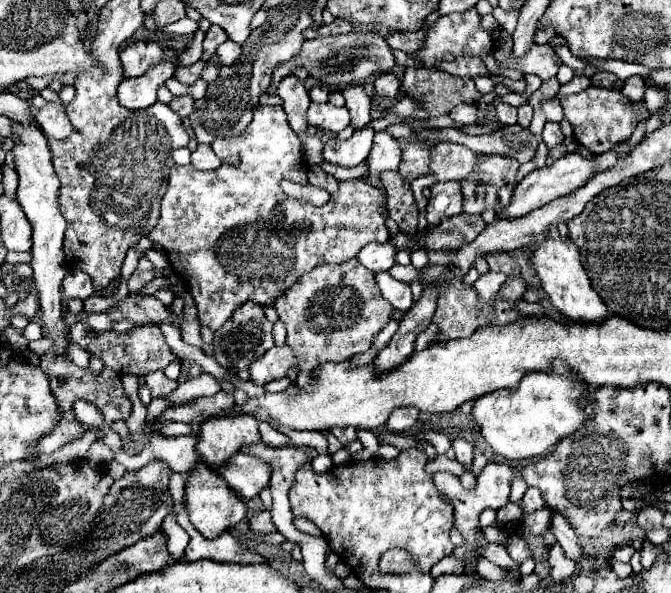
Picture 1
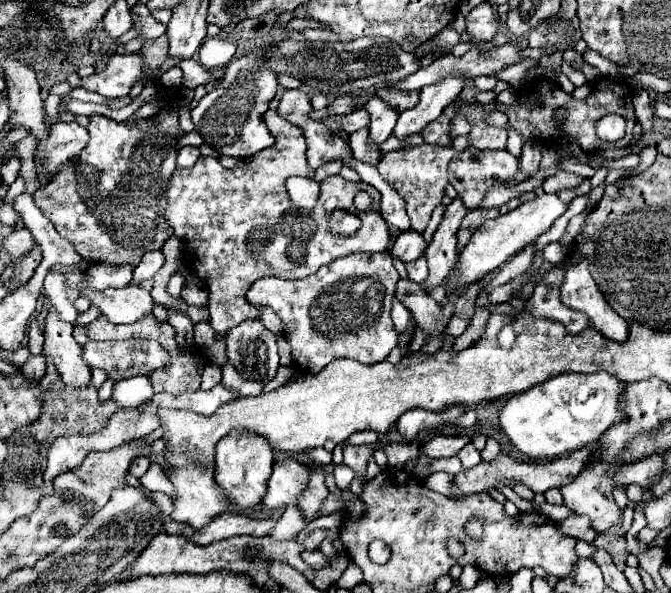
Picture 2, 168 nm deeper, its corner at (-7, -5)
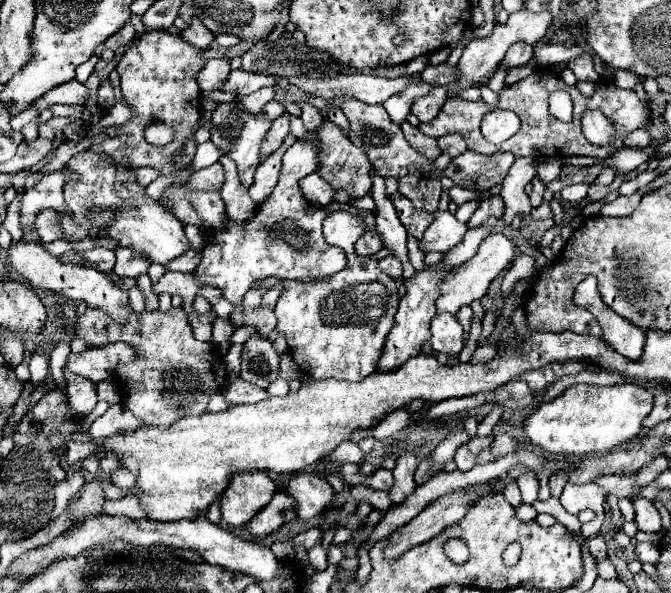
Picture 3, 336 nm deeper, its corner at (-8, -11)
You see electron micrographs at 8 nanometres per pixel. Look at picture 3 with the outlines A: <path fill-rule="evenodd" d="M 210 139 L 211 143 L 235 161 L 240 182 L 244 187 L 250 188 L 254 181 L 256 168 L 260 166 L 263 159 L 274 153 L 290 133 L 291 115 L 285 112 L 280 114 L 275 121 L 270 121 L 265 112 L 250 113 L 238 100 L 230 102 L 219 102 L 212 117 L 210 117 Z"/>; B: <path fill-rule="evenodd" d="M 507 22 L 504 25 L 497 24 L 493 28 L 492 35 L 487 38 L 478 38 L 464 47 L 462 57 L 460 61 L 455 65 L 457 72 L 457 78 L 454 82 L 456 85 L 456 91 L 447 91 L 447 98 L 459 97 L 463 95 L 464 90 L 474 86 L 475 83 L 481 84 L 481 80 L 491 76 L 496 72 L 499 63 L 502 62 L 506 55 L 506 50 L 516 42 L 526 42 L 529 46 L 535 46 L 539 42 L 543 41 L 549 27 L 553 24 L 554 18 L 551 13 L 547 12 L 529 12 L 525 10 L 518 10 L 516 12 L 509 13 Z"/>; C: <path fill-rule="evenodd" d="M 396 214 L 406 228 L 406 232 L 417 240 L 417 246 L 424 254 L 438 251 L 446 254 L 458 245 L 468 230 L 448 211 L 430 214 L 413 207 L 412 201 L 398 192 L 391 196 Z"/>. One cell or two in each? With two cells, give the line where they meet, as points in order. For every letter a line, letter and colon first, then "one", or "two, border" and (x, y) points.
A: two, border (271, 121), (260, 147), (261, 159)
B: one
C: two, border (434, 214), (431, 223), (423, 231), (419, 240)

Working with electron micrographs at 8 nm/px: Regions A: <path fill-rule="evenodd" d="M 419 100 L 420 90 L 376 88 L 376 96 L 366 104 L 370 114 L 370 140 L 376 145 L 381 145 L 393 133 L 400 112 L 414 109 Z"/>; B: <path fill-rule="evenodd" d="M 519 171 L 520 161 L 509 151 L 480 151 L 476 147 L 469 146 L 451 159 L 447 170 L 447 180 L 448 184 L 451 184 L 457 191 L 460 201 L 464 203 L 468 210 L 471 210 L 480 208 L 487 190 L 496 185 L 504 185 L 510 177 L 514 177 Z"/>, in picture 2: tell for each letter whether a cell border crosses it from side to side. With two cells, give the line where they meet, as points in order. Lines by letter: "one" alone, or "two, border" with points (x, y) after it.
A: two, border (376, 96), (378, 95), (399, 112)
B: one

